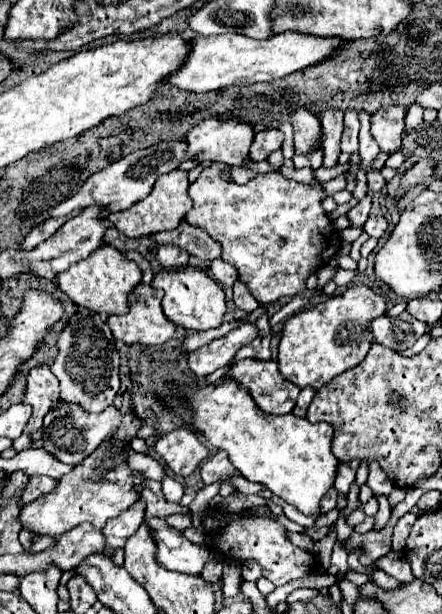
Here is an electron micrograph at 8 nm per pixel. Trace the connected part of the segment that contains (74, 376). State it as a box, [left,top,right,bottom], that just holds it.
[51,307,119,413]

